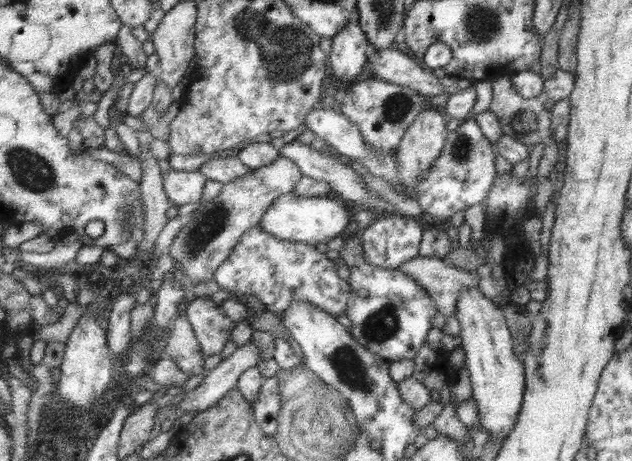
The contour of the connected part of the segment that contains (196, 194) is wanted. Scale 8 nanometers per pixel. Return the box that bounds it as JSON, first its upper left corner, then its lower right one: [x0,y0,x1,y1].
[163,168,207,207]

